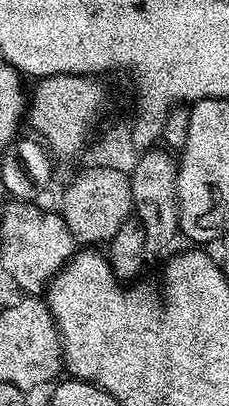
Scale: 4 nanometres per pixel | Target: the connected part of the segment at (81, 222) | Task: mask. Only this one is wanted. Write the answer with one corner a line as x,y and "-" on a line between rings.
112,164
89,166
81,170
65,186
61,194
59,213
73,234
74,243
93,248
102,242
108,244
119,226
133,214
129,174

